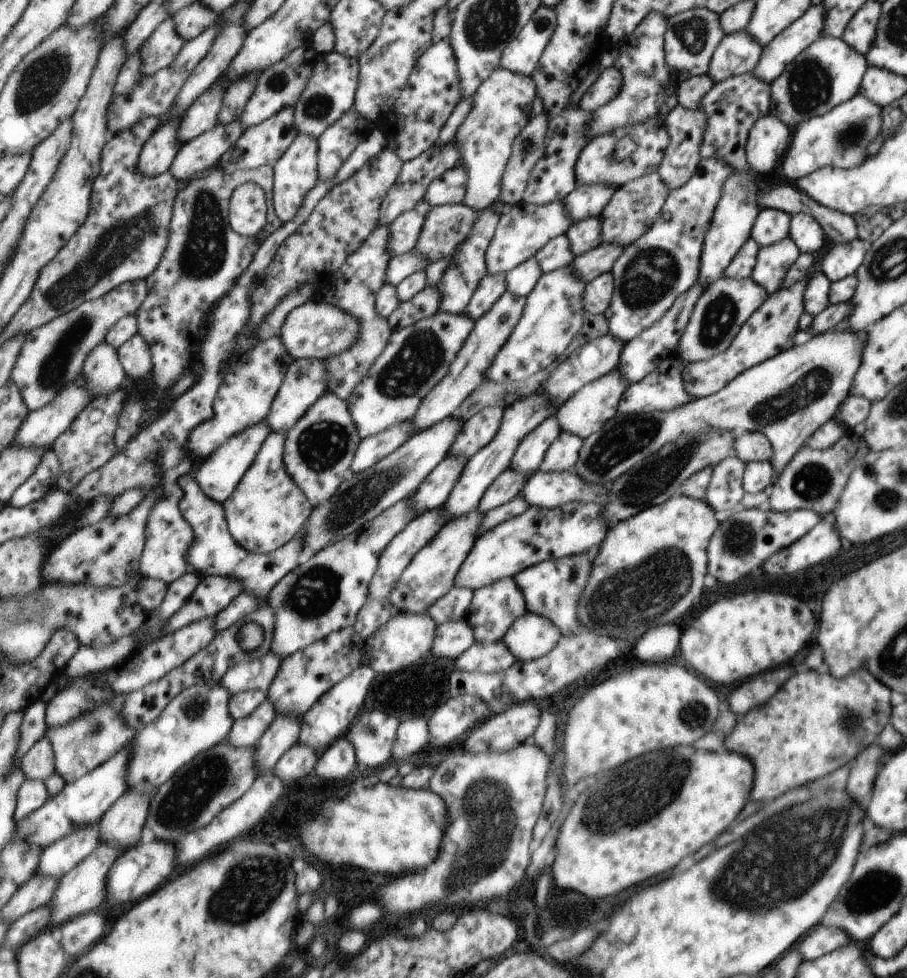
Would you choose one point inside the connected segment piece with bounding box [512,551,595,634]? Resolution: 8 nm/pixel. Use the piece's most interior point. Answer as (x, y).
(552, 589)

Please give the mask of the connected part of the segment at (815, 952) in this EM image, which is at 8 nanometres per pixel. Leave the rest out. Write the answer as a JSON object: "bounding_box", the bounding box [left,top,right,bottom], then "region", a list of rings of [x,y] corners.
{"bounding_box":[795,925,851,962],"region":[[[819,925],[817,928],[811,929],[807,936],[803,936],[803,940],[796,944],[795,950],[806,962],[818,959],[819,956],[823,956],[823,954],[834,951],[850,942],[851,938],[841,928]]]}

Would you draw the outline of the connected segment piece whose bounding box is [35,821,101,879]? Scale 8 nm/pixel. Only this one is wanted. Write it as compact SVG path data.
M100 821L78 829L42 852L35 876L59 879L84 862L100 844Z

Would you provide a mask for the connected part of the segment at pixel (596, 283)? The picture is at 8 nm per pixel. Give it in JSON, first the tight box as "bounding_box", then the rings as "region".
{"bounding_box":[582,272,613,315],"region":[[[607,272],[584,284],[582,308],[585,315],[603,315],[613,296],[613,274]]]}

